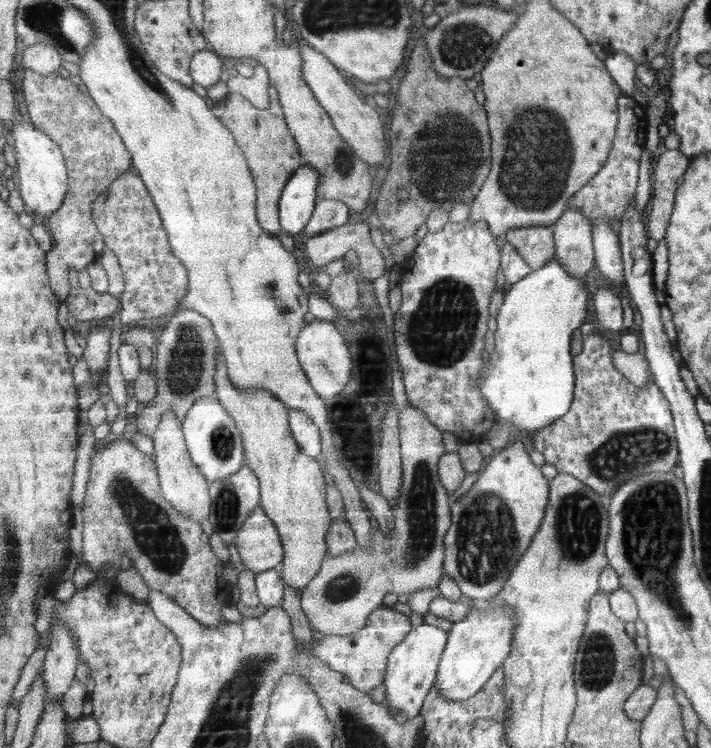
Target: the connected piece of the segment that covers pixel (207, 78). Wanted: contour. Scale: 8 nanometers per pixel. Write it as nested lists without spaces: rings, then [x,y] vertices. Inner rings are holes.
[[[210,48],[196,52],[190,67],[194,81],[205,89],[211,88],[219,80],[225,79],[226,73],[223,71],[223,62],[219,60],[219,54]]]

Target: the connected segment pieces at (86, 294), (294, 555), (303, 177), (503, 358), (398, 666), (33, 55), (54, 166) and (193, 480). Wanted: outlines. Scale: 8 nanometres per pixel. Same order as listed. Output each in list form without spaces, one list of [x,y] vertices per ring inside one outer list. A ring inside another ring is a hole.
[[[91,286],[83,289],[76,287],[71,289],[66,298],[69,314],[77,321],[88,320],[93,324],[109,320],[110,316],[122,306],[120,297],[112,294],[100,293]]]
[[[222,348],[218,357],[217,400],[234,417],[242,432],[246,449],[246,465],[255,472],[262,499],[260,504],[267,516],[274,520],[282,537],[285,558],[282,562],[282,579],[301,591],[319,574],[328,555],[327,533],[333,518],[327,504],[328,475],[319,459],[305,454],[290,427],[290,409],[275,397],[261,390],[241,391],[230,379],[226,357]]]
[[[302,165],[289,179],[280,200],[280,223],[289,235],[306,230],[318,203],[320,174],[311,165]]]
[[[553,258],[545,267],[531,271],[523,280],[511,285],[497,314],[497,334],[495,350],[491,360],[483,368],[483,380],[479,390],[487,404],[497,413],[502,422],[509,426],[511,433],[518,430],[525,434],[535,434],[562,418],[573,400],[573,372],[569,340],[571,332],[579,328],[585,318],[587,290],[583,278],[576,279],[563,268],[557,258]]]
[[[423,622],[413,628],[407,638],[394,648],[386,668],[384,684],[388,692],[386,705],[392,712],[402,711],[409,719],[421,714],[427,695],[436,686],[439,665],[449,638],[450,631]]]
[[[34,44],[27,47],[22,54],[22,66],[43,76],[53,75],[61,68],[63,60],[62,53],[50,44]]]
[[[16,117],[13,122],[13,128],[9,135],[12,137],[13,146],[17,153],[18,166],[15,172],[15,178],[20,185],[20,193],[24,203],[34,214],[39,214],[44,218],[46,224],[48,219],[63,206],[63,201],[66,199],[66,194],[69,188],[70,175],[66,165],[66,159],[62,148],[47,134],[40,132],[31,120],[24,121],[20,117]]]
[[[167,411],[162,416],[162,423],[158,426],[158,430],[154,432],[152,440],[154,445],[153,457],[155,464],[158,465],[163,496],[188,519],[195,522],[209,520],[210,508],[212,507],[210,482],[203,476],[192,459],[182,422],[178,419],[175,411]]]

